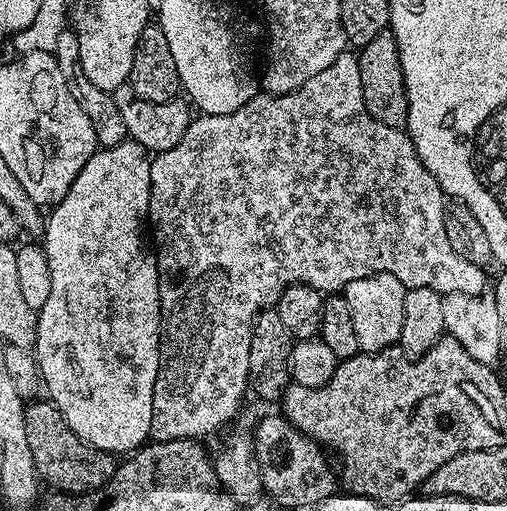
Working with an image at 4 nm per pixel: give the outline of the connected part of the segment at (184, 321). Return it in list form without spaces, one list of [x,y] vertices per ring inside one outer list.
[[[344,50],[331,66],[325,66],[321,74],[313,74],[313,78],[309,78],[309,82],[305,82],[297,90],[280,96],[257,94],[252,100],[245,102],[241,110],[233,110],[233,114],[196,115],[185,130],[181,142],[158,153],[151,161],[151,193],[147,220],[150,231],[151,228],[155,231],[153,251],[159,262],[159,305],[163,322],[159,337],[159,369],[153,394],[150,439],[204,438],[203,436],[217,431],[222,424],[227,424],[234,418],[235,410],[247,392],[247,380],[249,384],[252,379],[249,370],[249,342],[255,320],[260,312],[274,309],[281,294],[289,286],[304,284],[313,286],[324,294],[339,294],[349,286],[349,282],[357,282],[357,278],[388,272],[408,289],[428,288],[444,294],[460,292],[470,296],[483,296],[489,280],[486,280],[484,269],[480,265],[465,262],[465,258],[461,258],[461,254],[457,254],[457,250],[449,246],[443,221],[444,207],[445,193],[437,178],[433,178],[433,174],[425,170],[406,131],[377,122],[371,117],[369,110],[365,110],[365,102],[361,98],[361,66],[354,51]]]

